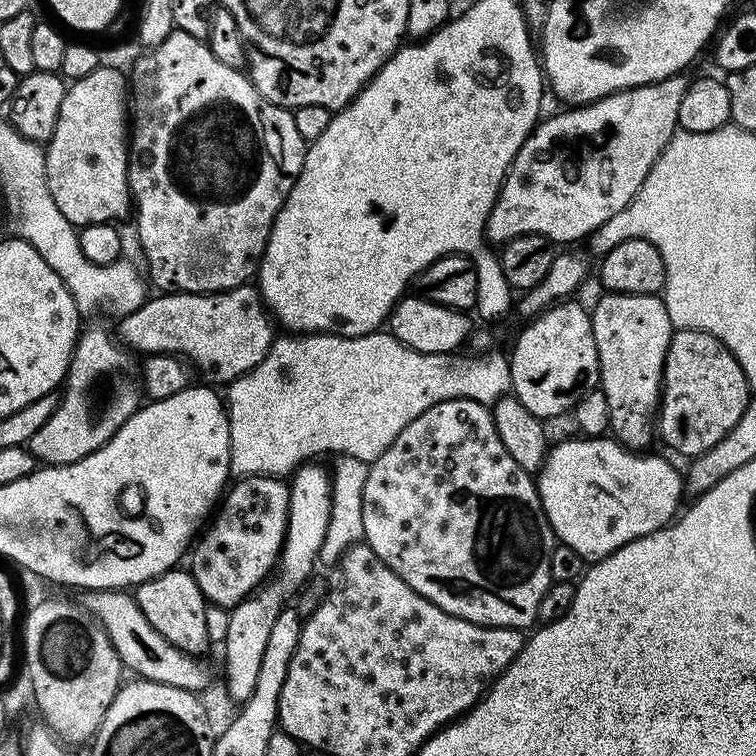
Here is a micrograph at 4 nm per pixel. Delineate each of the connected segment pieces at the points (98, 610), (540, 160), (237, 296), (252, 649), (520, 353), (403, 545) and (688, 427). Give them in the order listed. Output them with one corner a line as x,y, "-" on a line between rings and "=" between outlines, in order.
88,590
83,593
82,603
92,617
106,630
121,665
139,679
153,680
166,686
181,688
187,692
203,693
208,684
208,668
195,655
178,650
150,622
138,606
135,595
124,590
=
677,74
668,77
667,80
659,80
653,84
639,84
636,88
624,88
621,92
612,92
600,100
595,100
592,104
572,106
564,110
568,112
560,112
557,116
550,117
549,120
547,118
541,119
526,138
526,142
522,142
518,154
512,160
512,165
508,167
508,174
502,182
500,193
496,196
494,206
488,215
487,239
493,245
503,246
519,236
540,235
545,236
557,245
572,246
575,245
572,244
575,240
580,240
583,236
584,239
591,237
592,233
598,231
603,224
610,222
610,218
614,218
614,214
623,210
632,201
634,194
638,194
642,182
646,182
646,174
650,174
654,162
660,157
662,150
670,142
670,138
676,135
678,131
678,106
682,102
682,94
686,94
690,83
689,77
686,77
687,75
=
251,283
243,284
237,288
231,288
229,292
166,292
163,294
156,294
156,297
145,299
142,306
138,306
138,310
127,312
124,316
119,317
118,324
120,324
120,332
118,331
118,340
123,347
131,350
133,353
147,354
150,356
167,356
175,354
183,358
197,373
200,372
205,376
205,381
211,382
216,386
227,386
236,380
242,374
246,374
250,370
254,370
254,366
258,366
258,362
262,362
262,358
266,358
266,354
270,350
272,341
274,339
274,320
267,308
264,306
264,300
260,297
259,287
253,286
=
320,462
301,464
290,476
288,529
284,535
284,549
280,551
278,571
242,603
235,604
228,613
226,638
222,645
224,680
228,683
229,694
236,702
246,701
250,694
254,694
254,682
258,682
258,666
262,666
262,654
266,654
270,629
286,606
287,600
284,599
288,592
298,591
307,582
312,567
317,567
320,547
324,545
326,530
330,526
331,513
332,477
329,469
325,465
323,468
=
561,302
531,317
510,351
512,392
541,420
571,413
585,394
600,382
600,363
589,309
576,302
=
447,400
438,402
438,406
430,406
426,414
418,414
418,418
414,418
414,422
410,422
410,426
406,426
406,430
402,430
402,434
398,434
394,442
390,442
386,454
369,463
366,486
362,489
362,526
363,543
372,548
376,557
386,562
386,566
390,566
390,570
394,570
398,578
402,578
415,592
422,594
422,598
434,602
434,606
463,620
485,624
487,628
528,630
537,623
538,606
546,590
554,582
550,574
552,544
544,544
546,521
543,511
538,510
538,493
533,473
522,470
522,466
518,466
518,462
514,462
510,454
506,454
506,446
502,446
502,438
498,438
498,430
494,430
494,418
489,405
473,400
=
693,328
673,331
658,405
659,439
661,436
680,456
700,456
734,430
749,399
750,389
742,366
738,366
738,358
722,341

